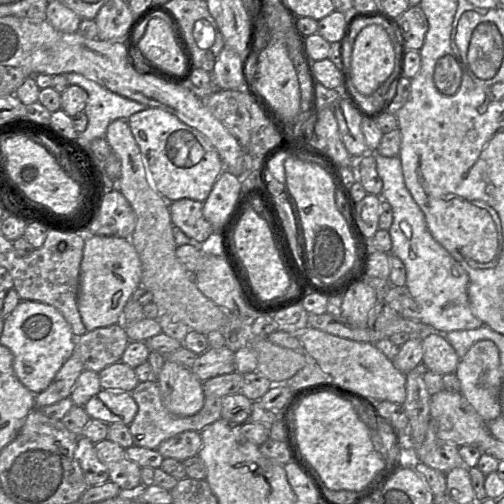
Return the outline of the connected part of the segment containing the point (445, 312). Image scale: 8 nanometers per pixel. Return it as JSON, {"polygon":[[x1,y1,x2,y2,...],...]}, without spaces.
{"polygon":[[375,154,375,159,377,172,383,182,380,197,388,201,393,210,393,222,388,230,392,241,391,253,405,265,405,286,419,306,419,320,438,332,481,327,483,322,470,307,469,276,461,264,434,239,429,231,423,211,405,185,399,156,385,157]]}

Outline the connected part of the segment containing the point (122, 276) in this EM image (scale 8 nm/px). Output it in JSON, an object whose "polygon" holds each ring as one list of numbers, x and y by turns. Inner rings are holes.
{"polygon":[[85,235,78,284,78,310,87,331,122,323,125,305,141,285,142,266,130,239]]}

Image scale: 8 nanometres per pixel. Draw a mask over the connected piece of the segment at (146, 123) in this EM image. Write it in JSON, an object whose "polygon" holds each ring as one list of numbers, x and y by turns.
{"polygon":[[147,108,127,119,139,146,152,185,168,202,182,198,204,202,225,170,214,146,198,130,160,108]]}

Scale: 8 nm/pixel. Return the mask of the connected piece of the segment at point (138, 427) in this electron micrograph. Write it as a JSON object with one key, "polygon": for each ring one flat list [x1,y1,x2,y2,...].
{"polygon":[[150,379,145,382,139,382,131,394,137,403,138,411,128,427,134,445,139,447,157,449,163,441,179,433,184,431,201,432,205,427,221,418,222,398,217,396,205,396,204,405,198,413,183,417,172,414,167,410,162,401,157,380]]}

